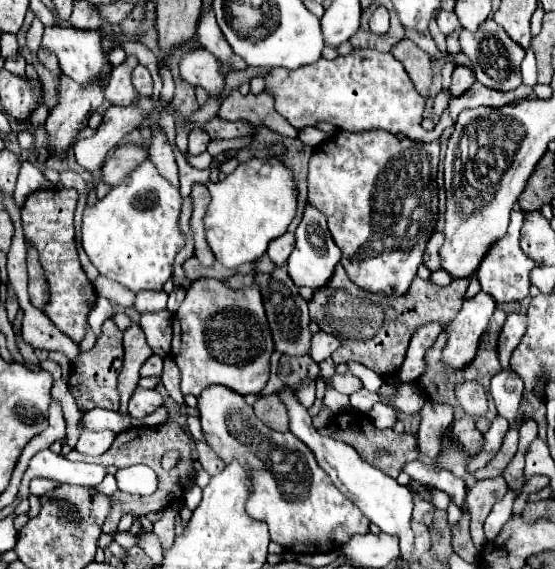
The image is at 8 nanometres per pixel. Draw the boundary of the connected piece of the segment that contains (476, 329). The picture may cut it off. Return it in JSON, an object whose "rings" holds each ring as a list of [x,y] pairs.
{"rings":[[[481,291],[473,299],[463,303],[463,309],[453,319],[449,333],[449,343],[443,349],[443,361],[451,367],[465,367],[473,359],[479,347],[479,339],[495,311],[495,299]]]}

